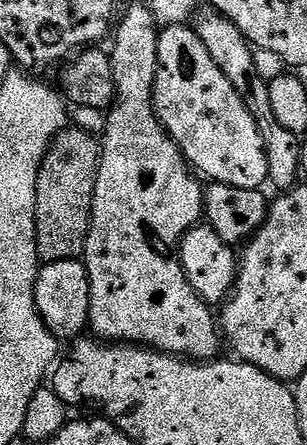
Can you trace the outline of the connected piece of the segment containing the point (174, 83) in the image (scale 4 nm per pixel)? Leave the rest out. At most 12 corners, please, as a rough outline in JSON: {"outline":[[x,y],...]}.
{"outline":[[162,28],[153,107],[186,161],[261,189],[265,140],[196,28]]}

